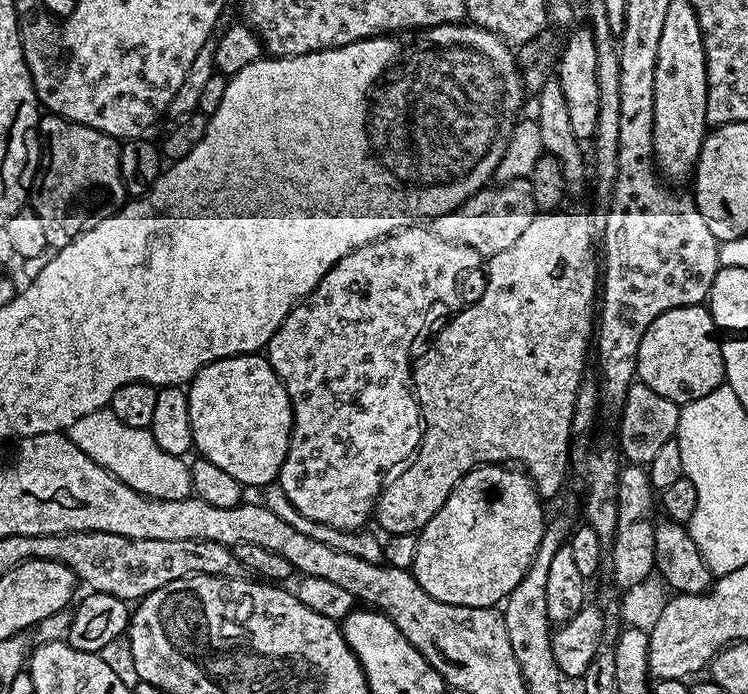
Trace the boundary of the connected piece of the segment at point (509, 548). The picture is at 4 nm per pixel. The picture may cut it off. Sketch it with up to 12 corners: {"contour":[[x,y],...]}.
{"contour":[[473,468],[416,537],[430,598],[507,600],[542,542],[527,471]]}

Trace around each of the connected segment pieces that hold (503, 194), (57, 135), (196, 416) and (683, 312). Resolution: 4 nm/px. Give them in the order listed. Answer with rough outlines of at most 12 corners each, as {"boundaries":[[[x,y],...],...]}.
{"boundaries":[[[531,179],[475,192],[435,217],[446,242],[482,258],[537,216]],[[45,115],[30,207],[49,249],[126,203],[121,141]],[[267,358],[210,362],[192,443],[239,484],[279,477],[292,403]],[[704,304],[658,314],[639,383],[681,406],[725,383]]]}

